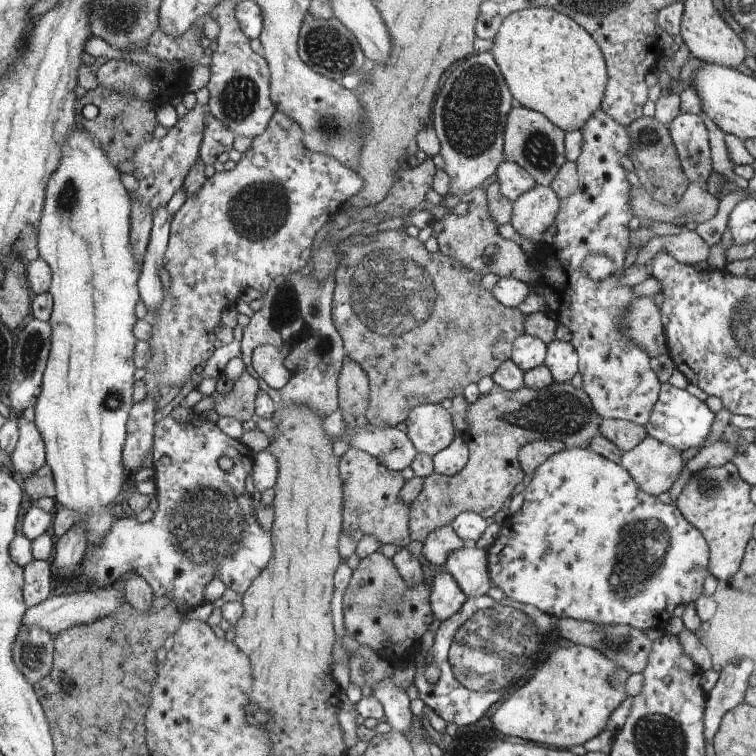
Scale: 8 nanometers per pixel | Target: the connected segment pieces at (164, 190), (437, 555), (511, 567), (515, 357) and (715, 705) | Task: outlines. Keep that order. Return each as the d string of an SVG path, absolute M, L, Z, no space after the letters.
M197 104L189 110L178 123L168 130L168 134L160 140L153 139L136 150L136 175L138 188L132 192L131 200L147 205L154 213L164 207L183 186L190 173L198 150L202 149L203 134L206 132L207 116L210 110L207 106Z
M450 525L435 529L431 535L423 542L423 555L432 566L445 566L447 559L451 557L457 549L467 546L451 528Z
M584 447L566 448L555 453L536 470L532 482L523 492L522 509L510 516L506 524L500 526L499 538L488 548L489 570L494 586L500 588L505 599L515 604L534 606L556 619L572 618L593 624L630 626L645 631L647 628L663 628L673 618L673 612L680 604L694 603L703 593L703 585L709 576L709 547L704 536L691 526L676 510L676 506L663 504L656 497L645 494L620 463L611 462L603 455Z
M522 333L512 342L511 360L524 372L545 365L548 346L540 338Z
M751 659L728 662L720 672L720 678L712 691L706 694L705 712L703 715L705 742L715 738L723 717L734 707L743 704L748 679L754 672Z

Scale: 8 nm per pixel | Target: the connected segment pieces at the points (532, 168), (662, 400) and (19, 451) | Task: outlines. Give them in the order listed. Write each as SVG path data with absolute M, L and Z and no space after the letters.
M515 103L507 117L503 159L518 163L537 184L549 186L556 172L566 161L564 158L564 132L555 126L546 115Z
M667 383L661 384L659 398L653 407L645 430L646 434L656 441L669 445L672 449L677 449L682 453L690 448L702 446L710 437L710 432L714 430L714 421L715 414L711 412L705 402L700 402L688 390L680 390Z
M23 416L16 417L19 443L11 455L11 464L19 477L29 477L46 464L46 444L39 428Z

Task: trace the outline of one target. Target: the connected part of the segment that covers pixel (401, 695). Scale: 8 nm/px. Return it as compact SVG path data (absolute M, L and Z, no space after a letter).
M386 678L379 682L378 686L372 691L372 695L383 707L386 723L405 736L412 728L413 717L410 709L411 701L405 690L396 686L391 678Z

